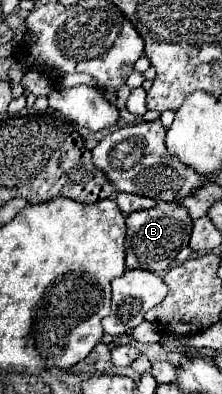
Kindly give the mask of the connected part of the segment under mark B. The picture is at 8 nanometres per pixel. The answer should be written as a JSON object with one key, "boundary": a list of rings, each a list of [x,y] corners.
{"boundary":[[[157,202],[157,206],[149,210],[129,214],[127,216],[127,240],[125,240],[127,268],[151,270],[155,274],[165,272],[167,268],[171,268],[175,256],[189,244],[191,226],[193,226],[193,220],[181,204]]]}

